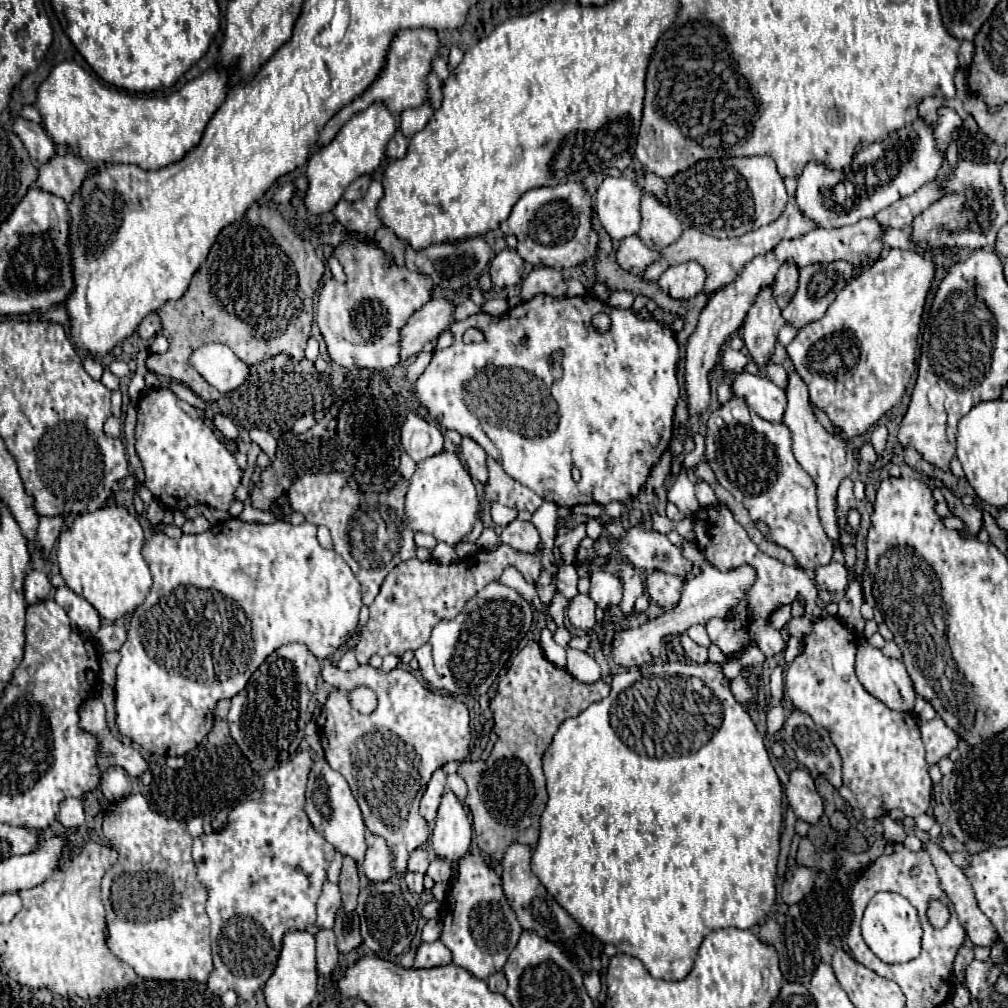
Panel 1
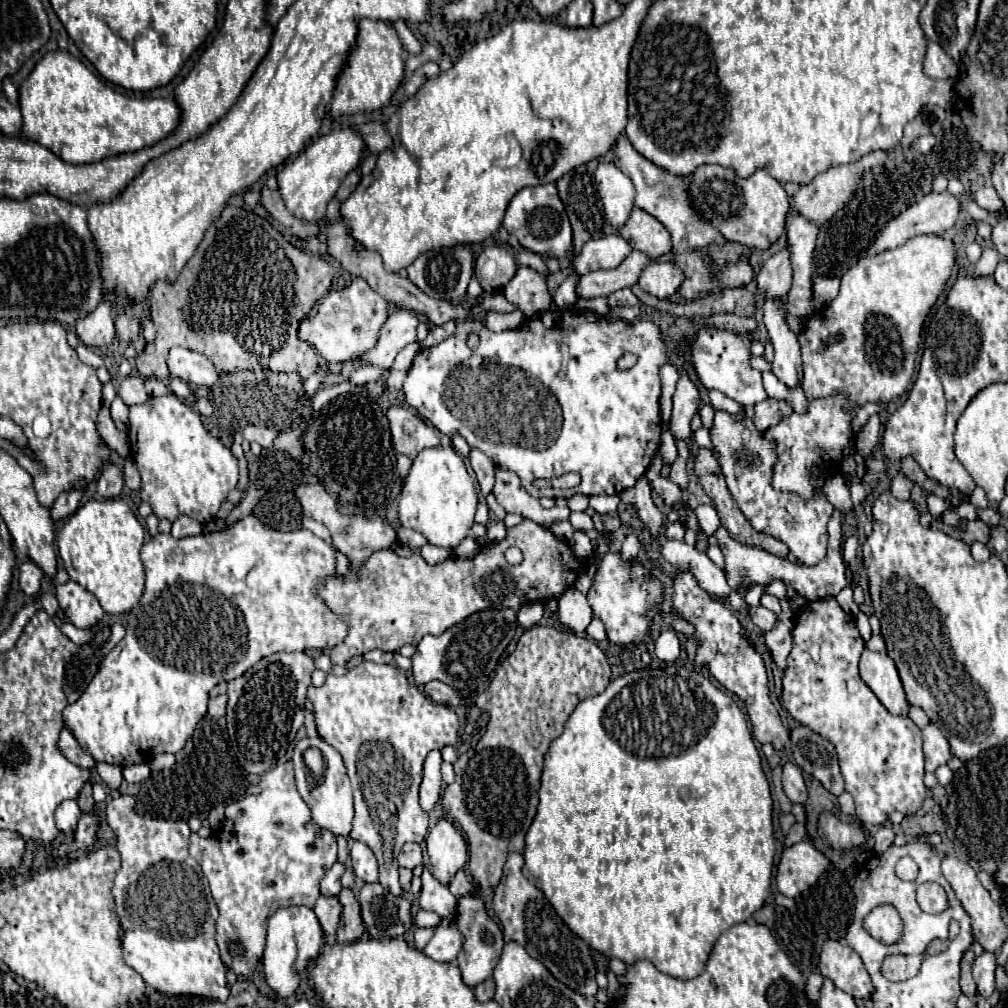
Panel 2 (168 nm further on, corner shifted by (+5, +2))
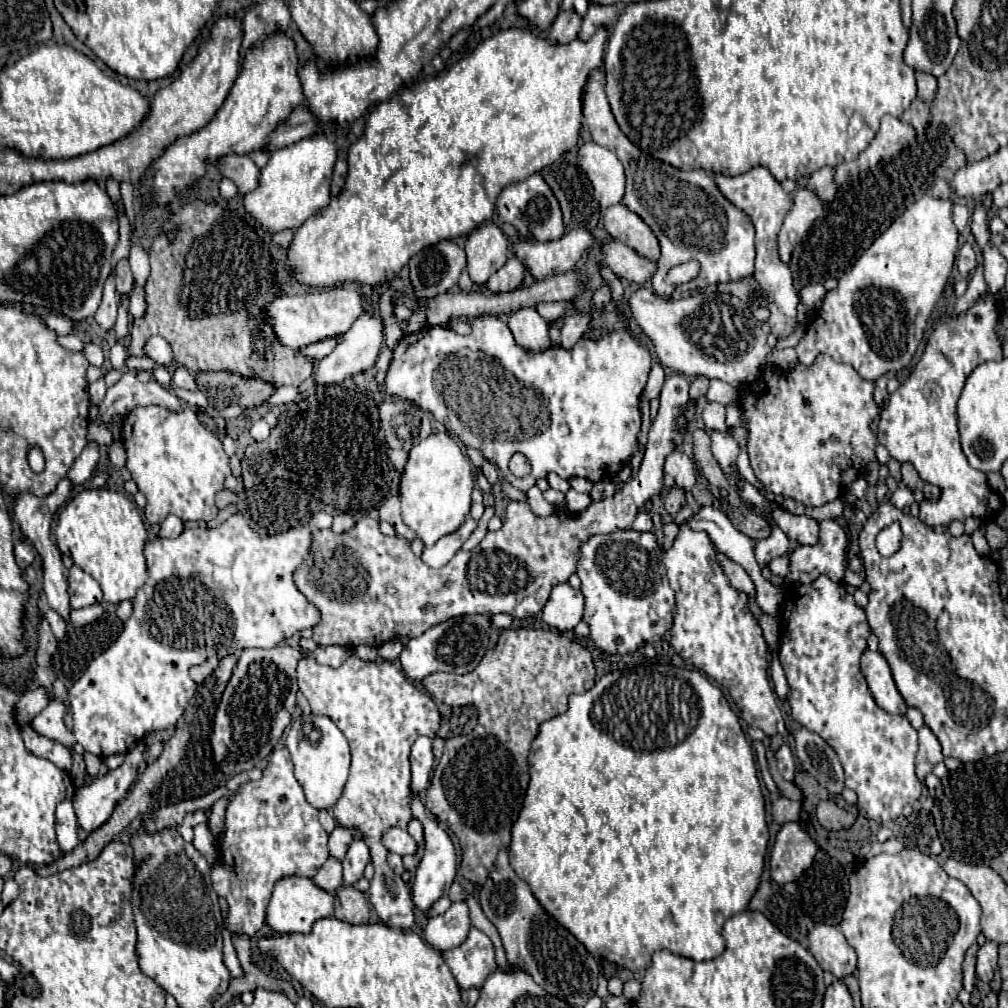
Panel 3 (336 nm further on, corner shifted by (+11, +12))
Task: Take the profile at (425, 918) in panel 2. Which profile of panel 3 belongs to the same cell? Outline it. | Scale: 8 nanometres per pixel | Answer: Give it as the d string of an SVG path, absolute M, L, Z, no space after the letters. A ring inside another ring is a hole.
M414 794L412 796L412 814L424 824L424 856L418 864L418 870L414 874L414 884L412 884L412 900L416 904L418 910L422 912L428 912L430 906L442 896L442 894L448 894L450 886L452 886L452 880L448 876L456 876L456 850L454 850L454 844L450 840L450 836L446 834L446 830L436 822L436 820L430 820L424 812L424 804L420 802L420 796Z

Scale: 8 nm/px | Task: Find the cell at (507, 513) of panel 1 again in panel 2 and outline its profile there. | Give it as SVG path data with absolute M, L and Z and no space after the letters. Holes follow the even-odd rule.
M478 448L470 450L468 460L470 460L472 470L476 472L476 478L478 478L482 494L488 496L492 492L492 486L494 486L494 462L484 452L480 452Z

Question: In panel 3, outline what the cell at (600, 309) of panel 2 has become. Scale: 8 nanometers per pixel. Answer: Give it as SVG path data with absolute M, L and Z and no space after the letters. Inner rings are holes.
M540 302L540 304L534 304L534 308L538 310L538 314L544 318L544 320L556 320L556 318L560 318L560 314L566 310L566 302L552 302L552 304L544 304L544 302Z

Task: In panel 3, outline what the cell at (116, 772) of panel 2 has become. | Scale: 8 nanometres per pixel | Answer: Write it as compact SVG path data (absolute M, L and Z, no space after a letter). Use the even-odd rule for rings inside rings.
M84 752L84 762L86 762L86 776L90 776L90 778L96 778L96 774L100 772L102 758L100 758L100 756L94 756L94 754L88 754L88 752Z

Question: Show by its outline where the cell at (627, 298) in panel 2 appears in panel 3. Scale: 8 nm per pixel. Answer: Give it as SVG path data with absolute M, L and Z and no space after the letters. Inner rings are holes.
M600 286L600 288L594 292L594 296L592 296L592 306L594 306L598 312L602 312L602 308L606 308L606 306L610 304L610 300L612 300L612 296L610 296L608 286Z

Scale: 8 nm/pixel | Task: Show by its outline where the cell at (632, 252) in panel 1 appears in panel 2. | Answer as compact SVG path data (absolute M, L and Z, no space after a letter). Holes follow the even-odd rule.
M604 236L598 240L590 240L584 244L582 254L574 258L574 270L578 274L588 274L594 270L606 270L606 268L616 268L622 264L622 260L632 252L630 244L618 236Z

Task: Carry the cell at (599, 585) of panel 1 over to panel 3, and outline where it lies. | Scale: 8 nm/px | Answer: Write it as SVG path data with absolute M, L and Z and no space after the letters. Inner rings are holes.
M620 530L592 536L580 548L576 574L582 580L580 590L586 600L584 622L598 650L606 654L636 652L644 644L662 640L670 630L676 598L666 578L662 548L652 532Z

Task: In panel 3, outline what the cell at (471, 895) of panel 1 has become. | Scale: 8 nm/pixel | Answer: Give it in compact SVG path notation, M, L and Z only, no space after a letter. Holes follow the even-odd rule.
M472 928L466 942L462 942L458 948L442 952L442 958L452 970L458 986L464 990L480 988L496 970L494 944L478 928Z

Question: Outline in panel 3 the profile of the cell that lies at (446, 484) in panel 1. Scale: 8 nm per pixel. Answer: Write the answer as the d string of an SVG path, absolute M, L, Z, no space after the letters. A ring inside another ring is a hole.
M436 432L414 444L400 478L402 518L424 542L436 544L442 536L458 530L470 514L470 494L474 488L470 458L460 450L448 432Z

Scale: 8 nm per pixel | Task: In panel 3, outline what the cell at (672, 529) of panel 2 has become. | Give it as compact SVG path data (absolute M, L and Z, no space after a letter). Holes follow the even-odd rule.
M680 526L672 550L664 554L664 564L668 570L670 588L676 592L676 614L674 614L674 626L670 630L670 644L676 650L676 654L684 662L692 664L696 670L704 672L720 686L724 686L732 696L732 700L736 702L740 716L750 726L764 730L768 736L784 734L784 720L776 704L776 694L768 680L768 668L770 668L768 644L762 638L762 628L758 620L750 612L748 594L738 592L736 588L730 586L728 576L724 574L720 562L716 560L716 550L710 542L710 536L706 532L694 532L686 526Z

